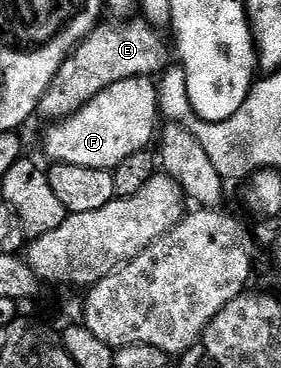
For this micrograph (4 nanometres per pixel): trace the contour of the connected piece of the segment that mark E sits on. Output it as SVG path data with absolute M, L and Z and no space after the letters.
M143 19L110 24L96 25L95 30L70 54L71 57L64 60L59 74L51 81L37 110L38 116L44 117L44 122L54 123L73 116L113 83L164 72L163 41L159 38L161 33L158 28Z

